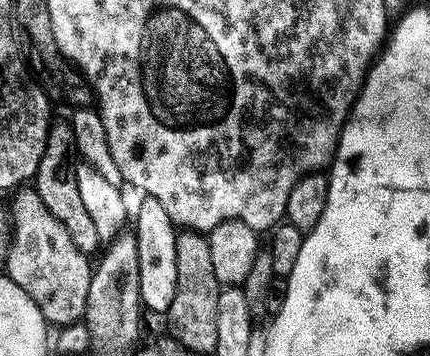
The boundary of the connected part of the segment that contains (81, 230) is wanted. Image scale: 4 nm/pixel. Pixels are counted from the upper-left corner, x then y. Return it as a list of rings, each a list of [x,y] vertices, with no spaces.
[[[55,118],[50,125],[50,131],[46,135],[44,153],[40,157],[38,172],[32,178],[33,186],[40,193],[44,205],[52,214],[72,233],[72,237],[78,242],[81,251],[93,253],[100,247],[96,237],[96,229],[92,229],[92,220],[84,210],[84,201],[80,197],[80,185],[76,170],[76,148],[74,145],[74,125],[69,118]]]

